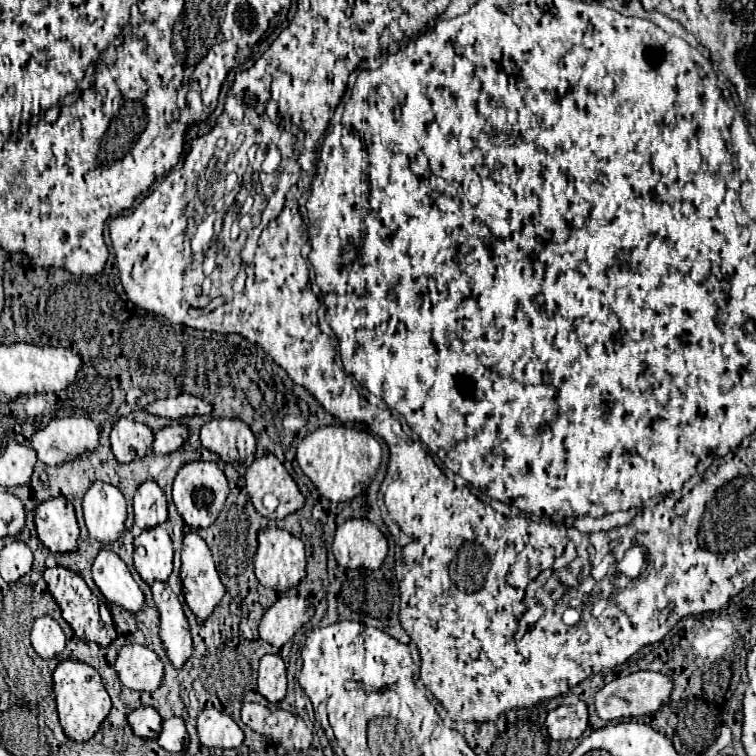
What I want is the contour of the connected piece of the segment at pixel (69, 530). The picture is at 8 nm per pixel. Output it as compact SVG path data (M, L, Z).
M51 497L35 507L35 527L39 541L55 551L75 551L79 527L75 509L65 497Z

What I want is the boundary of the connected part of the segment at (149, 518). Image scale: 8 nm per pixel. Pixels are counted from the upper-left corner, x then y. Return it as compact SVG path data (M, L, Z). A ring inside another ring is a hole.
M145 481L137 487L133 499L135 525L141 529L151 529L167 519L167 499L163 489L155 481Z

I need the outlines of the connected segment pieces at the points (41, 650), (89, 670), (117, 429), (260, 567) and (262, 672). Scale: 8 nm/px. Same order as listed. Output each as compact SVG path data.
M41 615L35 619L31 629L31 645L41 657L53 659L65 647L65 633L53 617Z
M63 659L55 667L53 693L57 699L57 711L59 711L59 721L63 725L63 731L67 737L71 737L75 741L87 741L89 737L93 737L93 733L99 729L99 725L107 717L107 713L111 711L111 699L105 691L105 685L103 685L99 673L83 661Z
M121 417L111 429L111 451L117 461L131 461L133 457L143 457L147 447L153 443L153 431L129 417Z
M261 529L255 551L255 575L265 587L279 587L275 591L297 585L305 575L303 543L285 529Z
M263 655L259 661L259 693L269 703L279 703L287 693L285 663L279 655Z

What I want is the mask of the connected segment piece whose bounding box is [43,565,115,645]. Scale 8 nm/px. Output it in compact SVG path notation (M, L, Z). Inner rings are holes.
M55 565L55 567L47 567L43 571L43 579L45 579L47 587L49 587L49 593L53 595L53 599L61 607L63 619L71 625L71 629L75 631L75 635L79 639L95 641L99 645L109 645L111 639L115 639L115 629L111 625L107 625L107 623L103 623L103 619L99 615L99 599L91 593L91 589L87 587L87 583L83 581L83 577L79 573Z

